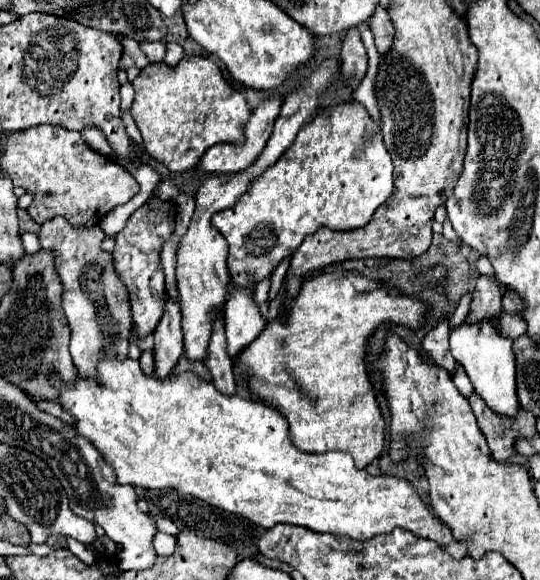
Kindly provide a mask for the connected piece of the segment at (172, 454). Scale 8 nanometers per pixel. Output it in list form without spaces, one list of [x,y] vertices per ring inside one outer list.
[[[103,359],[97,367],[101,385],[95,379],[77,379],[73,385],[65,385],[57,377],[51,377],[51,381],[53,387],[59,389],[61,407],[77,419],[77,431],[113,465],[119,483],[131,483],[143,489],[175,489],[223,511],[243,515],[265,529],[277,523],[289,523],[317,533],[339,533],[355,541],[367,541],[379,533],[391,533],[395,527],[401,527],[421,539],[435,541],[447,549],[453,559],[465,557],[465,543],[453,539],[451,529],[425,507],[405,479],[369,475],[365,469],[357,469],[353,457],[345,451],[305,453],[297,449],[289,437],[289,423],[277,409],[241,395],[225,397],[213,383],[195,377],[191,371],[159,381],[145,377],[139,361],[131,359],[123,363]]]

